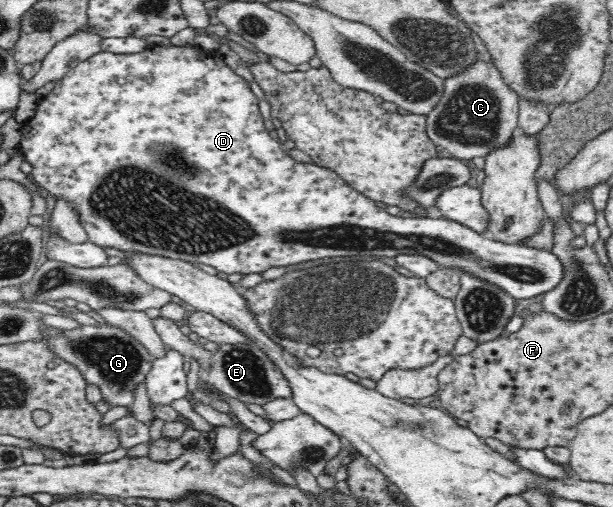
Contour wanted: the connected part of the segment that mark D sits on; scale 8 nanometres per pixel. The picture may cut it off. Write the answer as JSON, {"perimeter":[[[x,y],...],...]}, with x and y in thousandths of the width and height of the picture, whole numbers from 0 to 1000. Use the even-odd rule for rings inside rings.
{"perimeter":[[[251,89],[219,107],[189,107],[163,101],[140,120],[126,124],[103,156],[91,160],[82,183],[60,199],[57,227],[38,243],[38,270],[31,288],[39,312],[55,325],[52,337],[60,367],[70,367],[93,391],[116,394],[129,414],[129,434],[145,465],[160,485],[189,487],[199,495],[217,493],[240,501],[266,503],[316,521],[334,519],[369,540],[429,538],[449,523],[475,523],[491,515],[563,503],[693,503],[716,519],[718,527],[749,525],[773,546],[808,556],[814,568],[827,572],[837,590],[866,590],[909,566],[922,548],[922,521],[912,505],[896,493],[847,485],[843,479],[811,475],[796,464],[783,462],[767,448],[734,434],[700,428],[641,426],[618,410],[607,393],[586,381],[563,353],[543,335],[524,329],[514,320],[483,318],[436,256],[429,229],[423,221],[423,197],[413,185],[406,162],[390,152],[365,116],[352,103],[312,89]]]}

